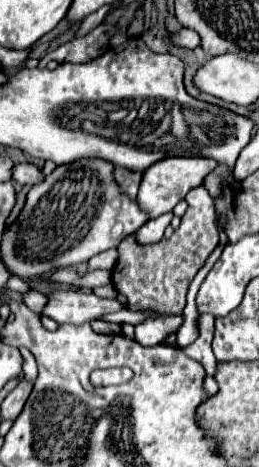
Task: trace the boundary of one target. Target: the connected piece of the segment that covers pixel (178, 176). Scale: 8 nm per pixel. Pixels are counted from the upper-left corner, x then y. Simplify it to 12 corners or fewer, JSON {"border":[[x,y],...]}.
{"border":[[167,158],[143,172],[139,208],[171,212],[217,162]]}

